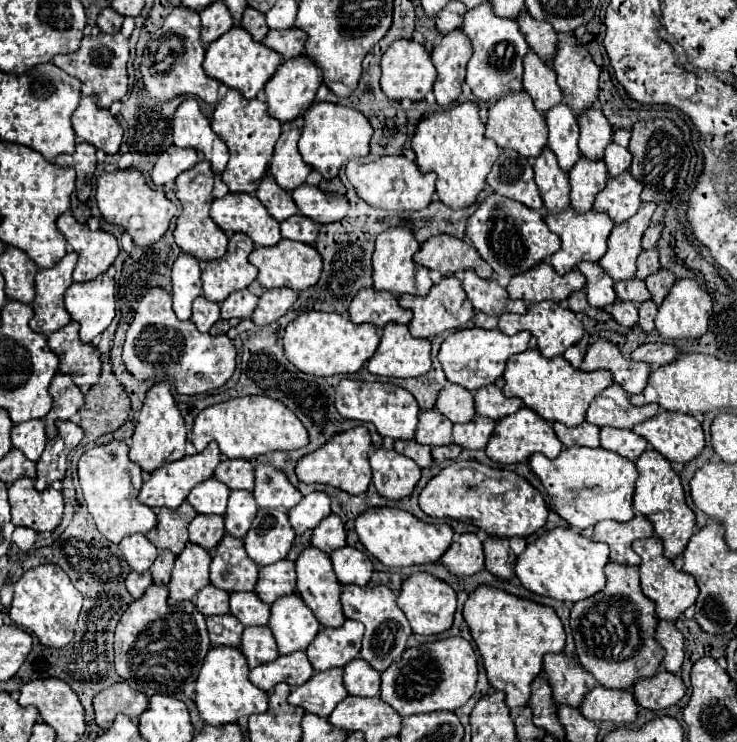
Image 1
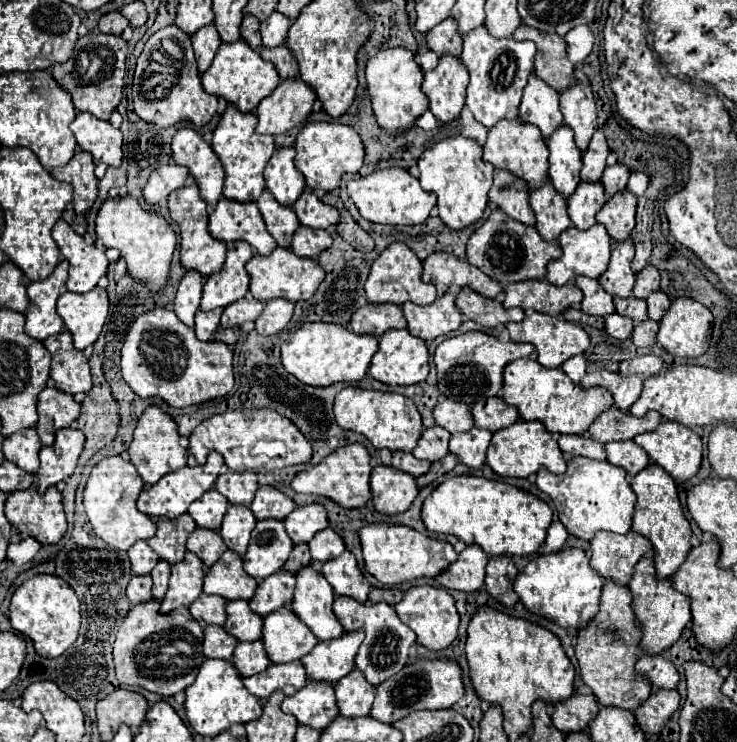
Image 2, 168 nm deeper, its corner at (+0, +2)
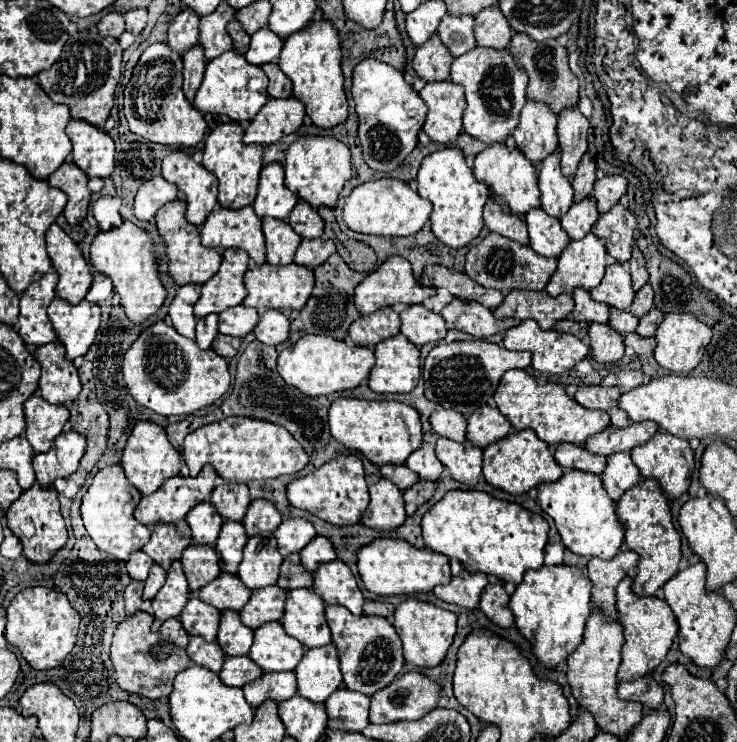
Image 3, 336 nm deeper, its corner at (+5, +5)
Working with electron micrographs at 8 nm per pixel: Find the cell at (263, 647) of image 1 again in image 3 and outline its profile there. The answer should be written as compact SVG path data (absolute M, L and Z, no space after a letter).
M227 656L225 664L219 672L221 680L227 686L245 686L251 680L257 680L263 670L249 656Z

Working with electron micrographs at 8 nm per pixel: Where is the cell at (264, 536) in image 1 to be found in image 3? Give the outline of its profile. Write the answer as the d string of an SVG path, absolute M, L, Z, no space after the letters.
M273 534L249 536L237 576L249 590L265 588L277 582L281 562L283 556L277 548L277 538Z

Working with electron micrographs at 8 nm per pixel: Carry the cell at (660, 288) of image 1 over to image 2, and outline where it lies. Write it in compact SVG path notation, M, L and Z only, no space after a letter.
M662 291L652 293L650 299L646 299L646 303L648 303L648 319L652 319L652 321L660 321L662 315L670 307L670 299Z

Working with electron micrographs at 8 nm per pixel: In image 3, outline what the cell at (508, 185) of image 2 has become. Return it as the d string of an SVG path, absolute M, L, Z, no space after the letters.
M489 198L485 208L483 208L483 218L489 230L499 232L503 236L509 236L511 240L517 240L521 244L529 244L529 236L527 236L527 224L521 216L511 214L511 212L503 212L503 208Z

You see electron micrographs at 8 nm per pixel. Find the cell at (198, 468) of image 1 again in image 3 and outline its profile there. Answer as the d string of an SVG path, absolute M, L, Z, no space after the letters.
M205 464L203 470L195 478L193 476L179 476L179 474L173 478L167 478L153 494L141 498L139 506L135 508L135 518L145 526L153 526L159 520L175 524L187 516L189 508L193 508L195 504L199 504L203 500L209 500L215 484L217 484L217 472L209 464Z

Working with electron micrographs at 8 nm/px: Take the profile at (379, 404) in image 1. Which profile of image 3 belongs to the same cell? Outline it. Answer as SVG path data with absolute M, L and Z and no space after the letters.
M335 398L329 408L329 426L331 426L331 436L339 440L343 446L351 450L361 450L373 464L405 464L407 456L417 450L423 442L421 434L421 422L419 414L413 406L407 406L397 400L361 400L361 398Z

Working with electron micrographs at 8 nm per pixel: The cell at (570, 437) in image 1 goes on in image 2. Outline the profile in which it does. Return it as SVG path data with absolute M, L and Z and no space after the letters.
M558 435L558 445L562 453L568 453L572 457L588 457L594 461L606 461L606 451L602 443L592 441L586 435Z

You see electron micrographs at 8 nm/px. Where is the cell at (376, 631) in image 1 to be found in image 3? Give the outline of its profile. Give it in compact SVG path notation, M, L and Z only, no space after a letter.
M327 606L325 614L333 634L333 644L339 650L345 688L373 696L373 692L385 688L385 684L391 684L405 666L403 646L395 626L383 616L355 616L345 606Z

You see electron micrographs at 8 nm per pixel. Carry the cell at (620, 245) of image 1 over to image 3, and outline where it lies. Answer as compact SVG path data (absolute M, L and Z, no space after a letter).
M613 262L613 264L607 268L601 284L591 290L591 296L593 296L593 300L597 300L597 302L605 302L605 304L609 304L609 306L627 310L627 308L631 306L631 302L633 302L635 290L631 288L631 276L629 276L629 272L623 268L623 264Z

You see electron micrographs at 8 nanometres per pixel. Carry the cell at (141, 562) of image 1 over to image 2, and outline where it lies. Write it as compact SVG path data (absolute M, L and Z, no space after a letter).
M146 541L134 543L128 551L128 557L130 557L130 563L132 563L134 575L148 575L154 569L154 565L160 561L160 557L148 547Z

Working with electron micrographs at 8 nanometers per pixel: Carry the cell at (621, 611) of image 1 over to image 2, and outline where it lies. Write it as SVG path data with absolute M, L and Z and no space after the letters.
M606 581L602 587L602 595L600 595L598 615L594 617L594 621L590 621L588 627L584 627L580 631L580 635L576 639L576 657L578 657L578 665L580 665L580 677L592 689L598 703L604 707L618 707L618 709L634 711L652 693L652 687L650 687L650 683L646 683L646 679L634 677L634 665L638 661L638 641L640 641L640 629L634 623L636 621L634 621L634 611L630 607L630 589L626 585L616 585L614 581L610 581L610 583Z

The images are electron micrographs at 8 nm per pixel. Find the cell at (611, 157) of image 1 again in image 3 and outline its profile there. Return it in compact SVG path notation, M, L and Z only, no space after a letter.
M603 176L595 182L593 198L597 200L597 210L607 212L619 198L627 192L627 178L625 176Z

